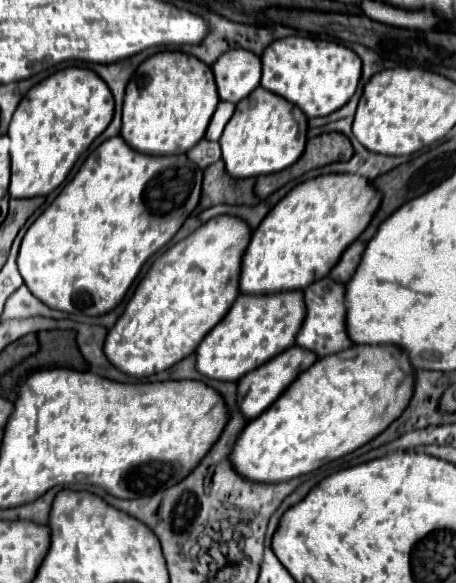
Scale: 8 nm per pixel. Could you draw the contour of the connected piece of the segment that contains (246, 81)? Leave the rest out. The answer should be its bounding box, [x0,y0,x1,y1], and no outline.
[212,50,260,104]

